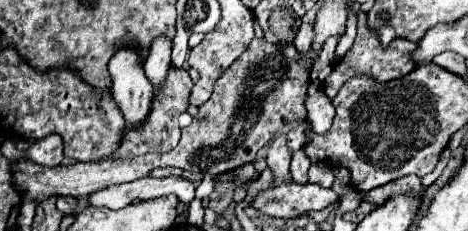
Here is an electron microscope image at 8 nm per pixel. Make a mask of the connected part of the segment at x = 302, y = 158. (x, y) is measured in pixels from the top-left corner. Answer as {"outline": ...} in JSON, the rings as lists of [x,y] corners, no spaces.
{"outline":[[[302,150],[292,152],[292,164],[290,164],[290,172],[294,182],[308,182],[308,168],[312,166],[312,162],[308,162],[308,156]]]}

